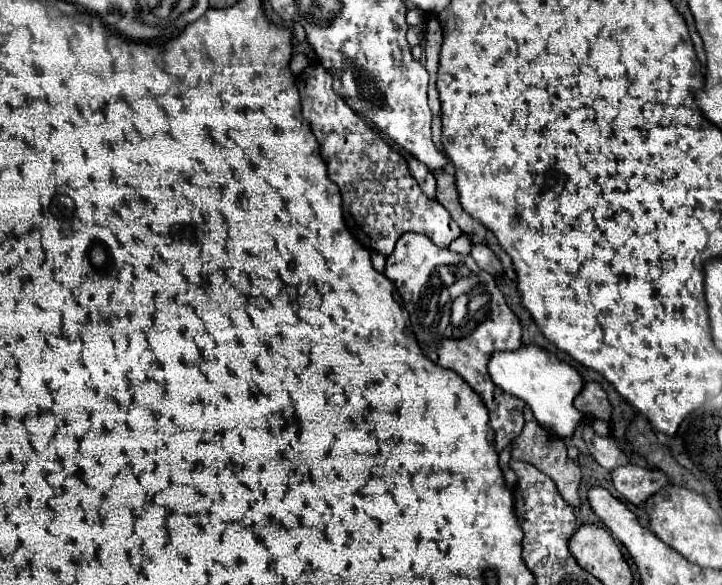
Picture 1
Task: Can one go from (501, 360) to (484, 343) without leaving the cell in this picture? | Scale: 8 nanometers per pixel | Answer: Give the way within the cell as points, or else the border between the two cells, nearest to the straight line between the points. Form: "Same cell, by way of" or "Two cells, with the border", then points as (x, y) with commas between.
Two cells, with the border (523, 346), (515, 351), (496, 351), (492, 353), (487, 364), (488, 373), (492, 381), (500, 389), (506, 391), (506, 393), (517, 397)

